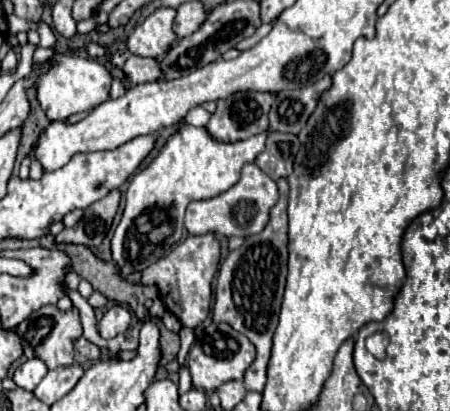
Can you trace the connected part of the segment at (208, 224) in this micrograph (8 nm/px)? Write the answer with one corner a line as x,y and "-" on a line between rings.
247,164
243,166
243,176
241,180
229,188
227,192
209,198
209,200
195,200
187,206
187,214
185,214
185,228
191,236
195,234
215,234
215,236
253,236
257,232
261,232
265,228
265,224
269,222
269,210
273,208
273,204
277,204
277,184
261,170
257,168
257,164

